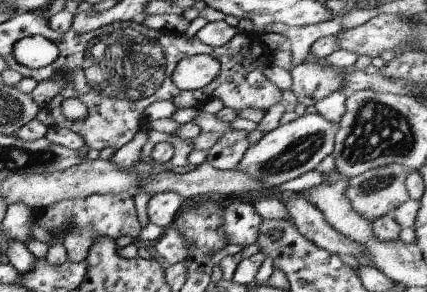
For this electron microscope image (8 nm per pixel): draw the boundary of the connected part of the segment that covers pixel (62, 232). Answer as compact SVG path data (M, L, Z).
M126 192L94 194L80 199L59 201L36 213L35 221L55 240L59 239L66 250L65 260L80 263L86 259L88 246L99 237L109 237L115 241L119 236L131 236L134 240L139 234L139 220L133 205L133 196Z

